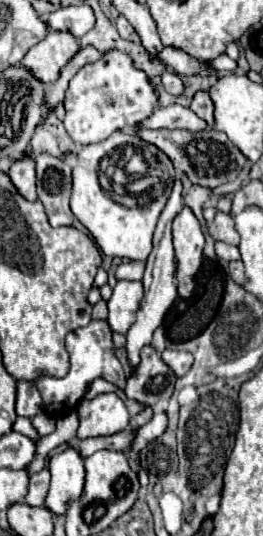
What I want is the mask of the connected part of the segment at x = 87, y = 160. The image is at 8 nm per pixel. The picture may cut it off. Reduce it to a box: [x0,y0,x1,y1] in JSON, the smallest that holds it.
[70,130,166,260]

